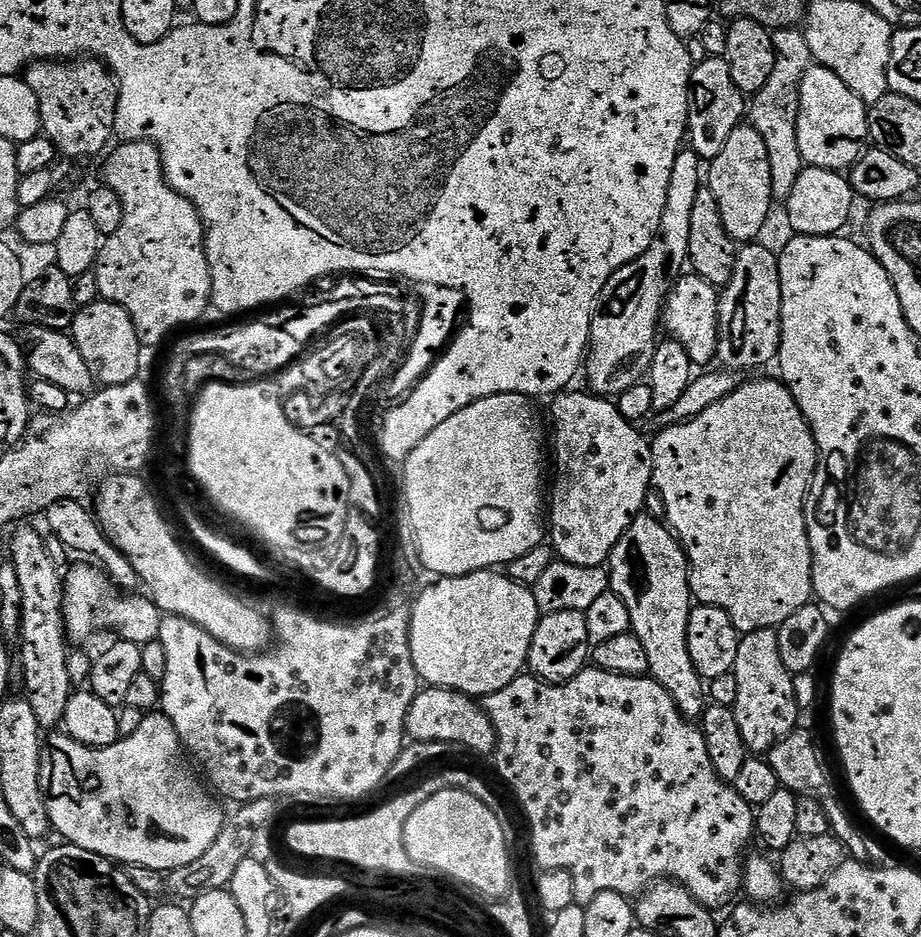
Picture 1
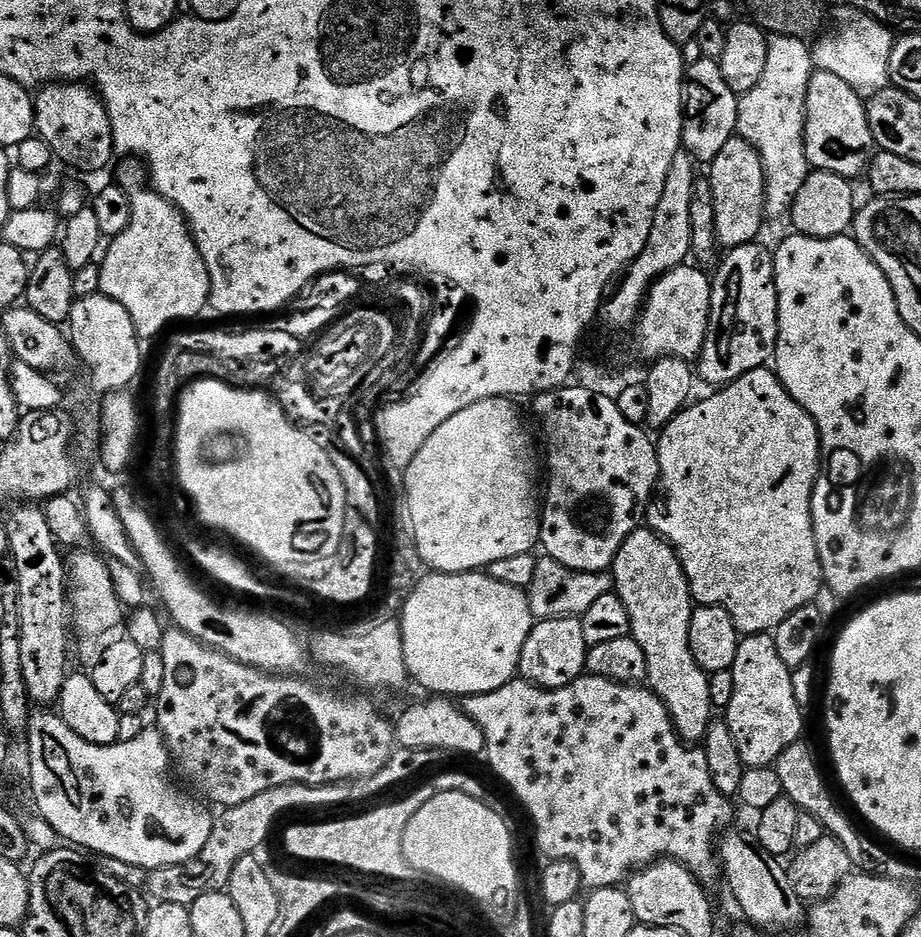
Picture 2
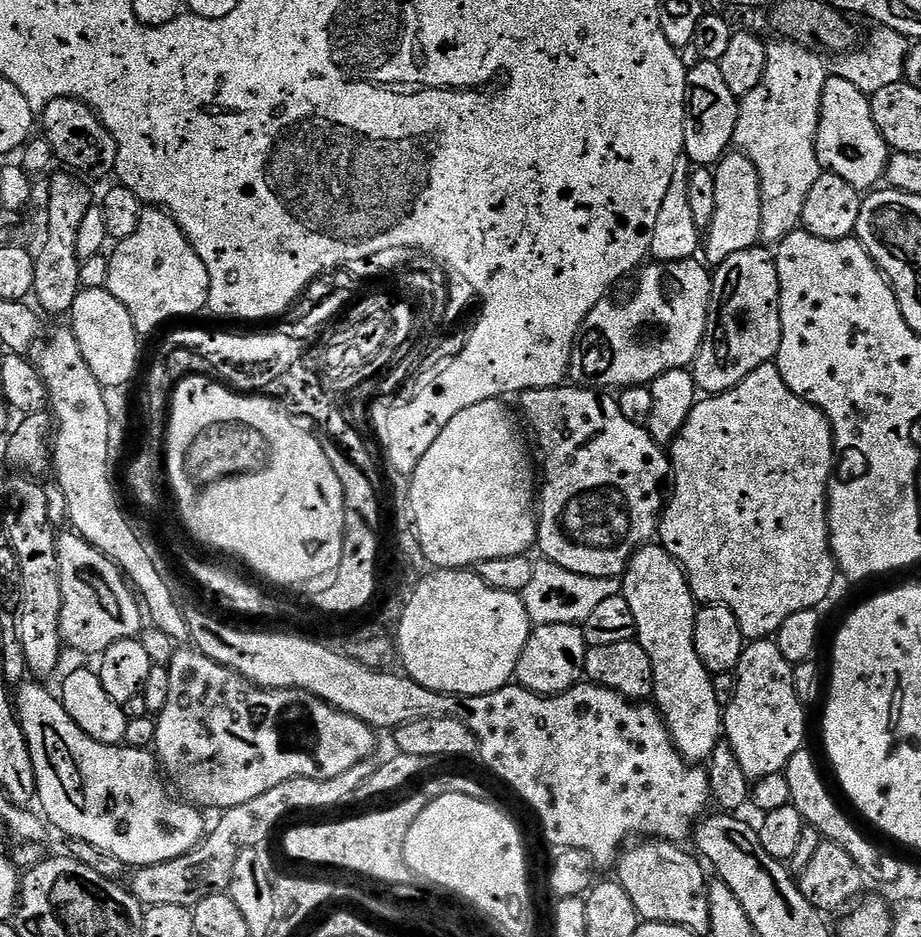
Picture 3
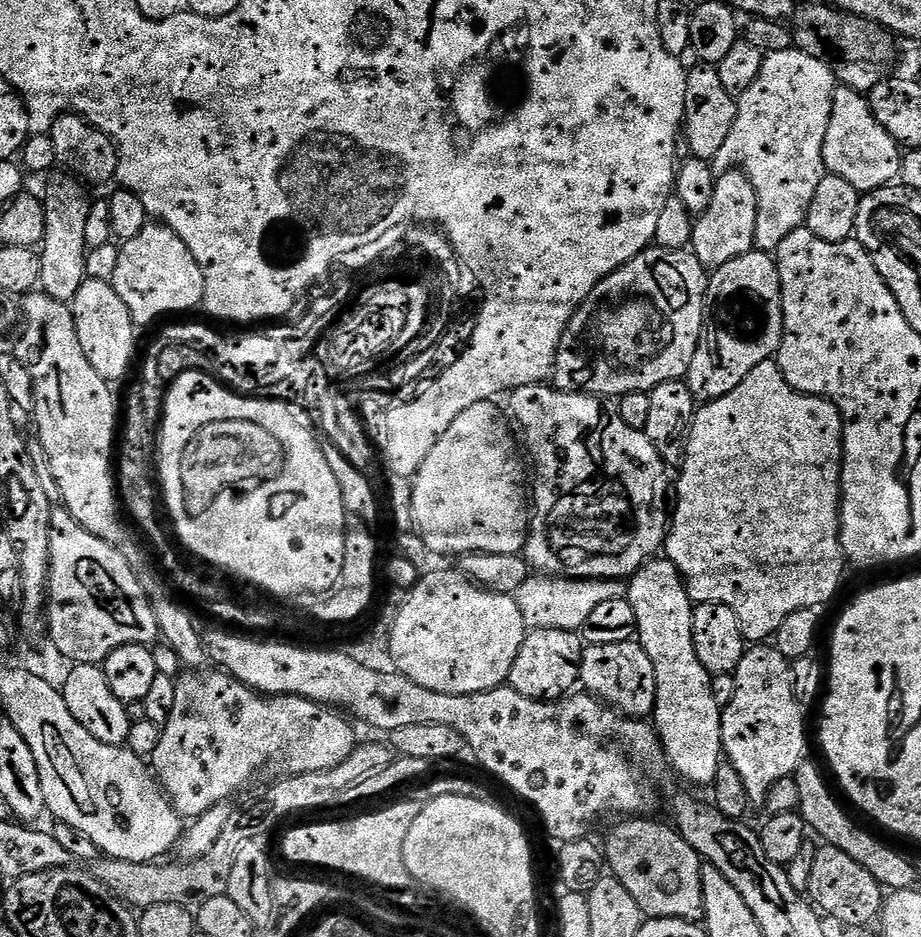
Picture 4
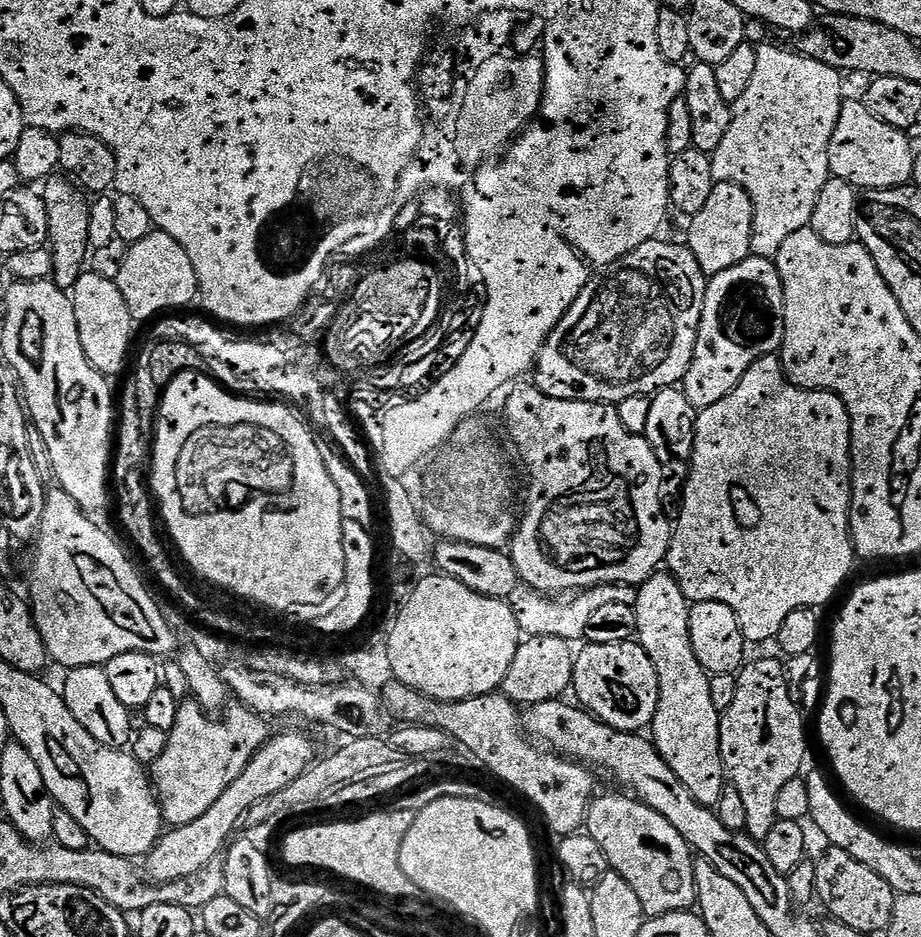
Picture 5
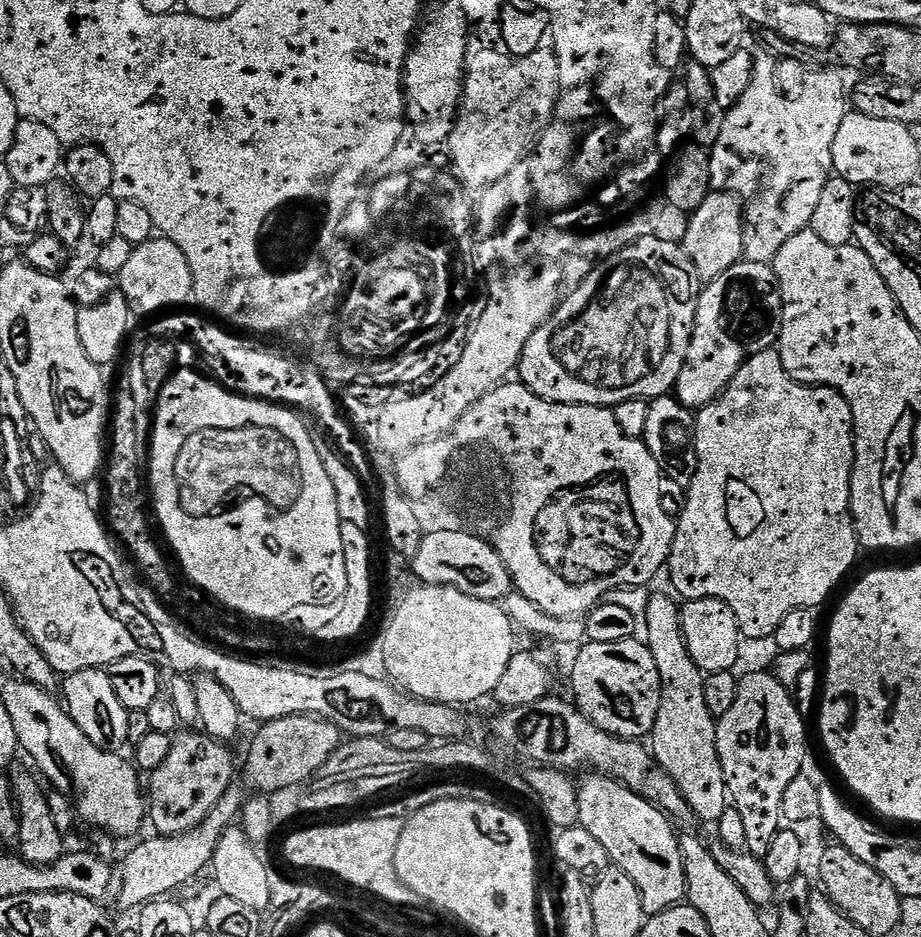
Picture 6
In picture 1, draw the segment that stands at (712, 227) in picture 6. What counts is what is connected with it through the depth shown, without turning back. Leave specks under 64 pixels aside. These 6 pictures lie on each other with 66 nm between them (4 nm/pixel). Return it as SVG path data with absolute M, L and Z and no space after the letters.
M742 122L734 130L730 130L730 138L726 138L726 146L722 146L722 154L710 161L706 168L706 187L712 191L718 202L720 217L728 237L737 242L752 242L764 228L768 215L772 212L774 197L772 179L770 178L770 154L766 154L766 142L762 142L762 134L752 128L751 123Z

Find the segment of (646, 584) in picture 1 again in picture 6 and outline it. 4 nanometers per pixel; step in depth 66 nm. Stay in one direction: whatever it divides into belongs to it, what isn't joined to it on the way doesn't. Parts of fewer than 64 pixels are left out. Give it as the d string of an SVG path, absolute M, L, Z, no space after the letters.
M652 594L648 609L642 617L643 623L648 623L646 643L654 654L654 662L658 662L660 680L664 683L664 698L660 704L656 728L650 737L650 747L657 765L671 774L680 787L689 809L693 813L697 812L704 820L719 822L729 811L730 797L716 745L718 720L712 715L710 706L706 706L705 673L690 658L684 632L680 629L681 605L669 596Z

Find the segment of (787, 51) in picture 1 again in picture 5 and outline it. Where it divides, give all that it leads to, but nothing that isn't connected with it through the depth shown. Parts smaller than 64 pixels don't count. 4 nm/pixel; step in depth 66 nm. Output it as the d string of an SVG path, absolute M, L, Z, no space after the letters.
M761 43L756 53L758 66L754 66L754 82L750 82L746 94L732 105L730 130L726 130L722 146L711 153L711 158L713 165L728 164L723 175L750 194L754 206L752 255L774 258L790 234L798 234L798 230L812 223L818 194L822 194L822 186L830 178L830 138L834 138L834 126L838 126L838 114L846 99L846 80L839 68L826 66L796 50L787 52Z

